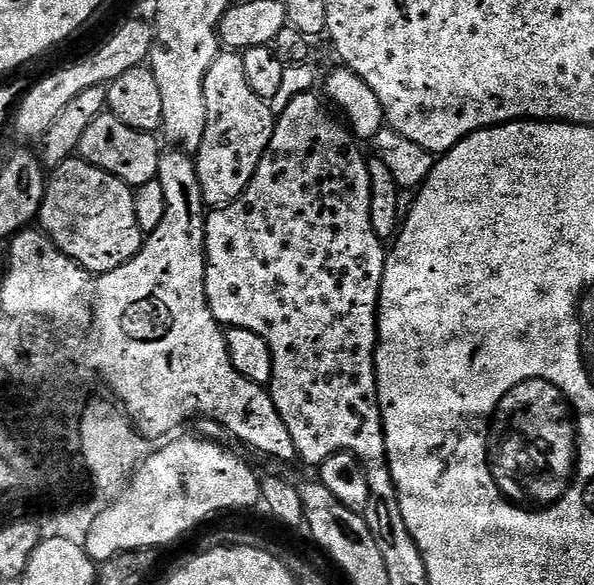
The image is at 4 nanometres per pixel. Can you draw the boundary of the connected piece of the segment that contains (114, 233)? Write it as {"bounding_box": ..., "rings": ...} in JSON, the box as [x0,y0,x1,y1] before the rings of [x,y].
{"bounding_box":[39,157,143,277],"rings":[[[80,157],[69,158],[51,171],[45,188],[45,199],[41,202],[39,227],[48,235],[51,242],[71,257],[90,276],[96,277],[111,273],[111,269],[119,269],[127,261],[141,251],[143,232],[139,229],[139,221],[135,221],[134,188],[128,187],[119,177],[91,165]]]}

